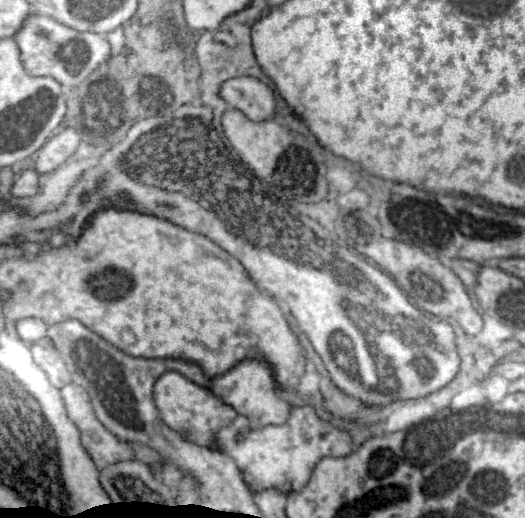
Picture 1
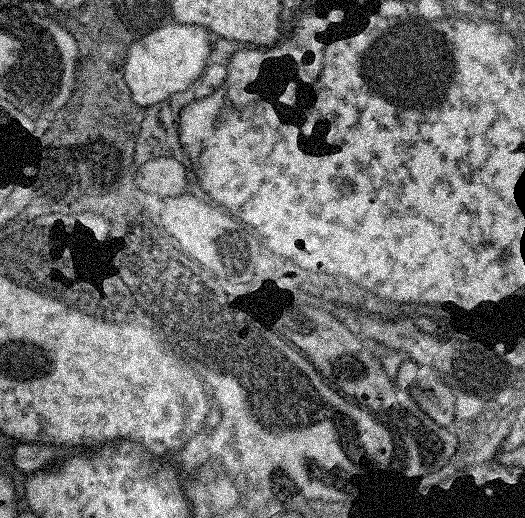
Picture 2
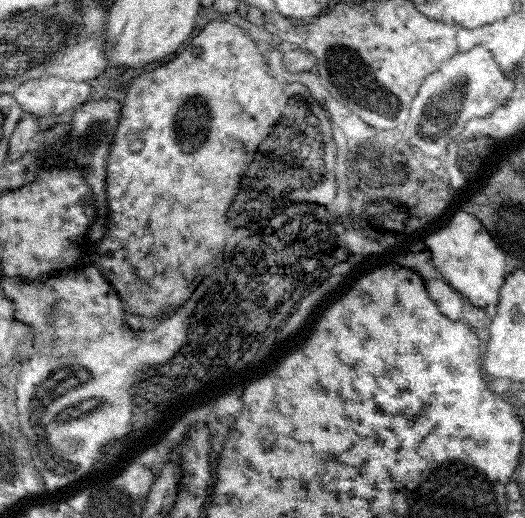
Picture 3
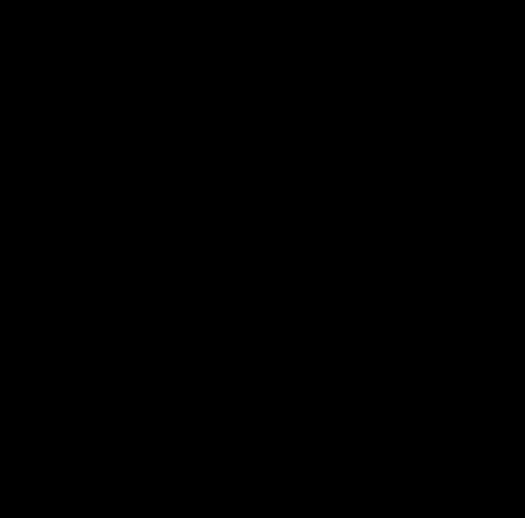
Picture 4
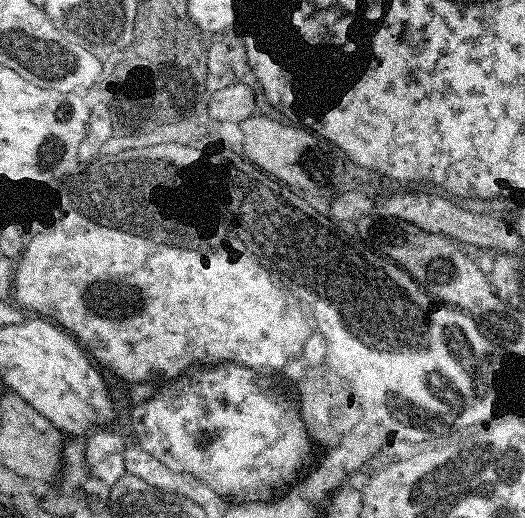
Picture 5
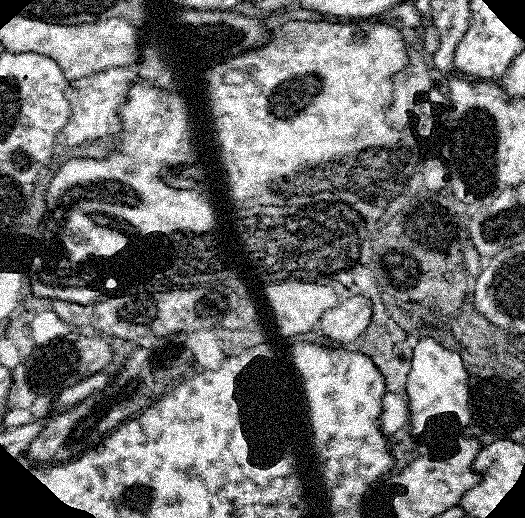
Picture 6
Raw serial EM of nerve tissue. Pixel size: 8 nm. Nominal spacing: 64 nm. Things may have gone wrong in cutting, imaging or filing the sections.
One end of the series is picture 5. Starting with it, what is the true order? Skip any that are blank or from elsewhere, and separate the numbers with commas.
5, 2, 3, 6, 1

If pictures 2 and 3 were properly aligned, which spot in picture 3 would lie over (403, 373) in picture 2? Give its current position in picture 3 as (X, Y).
(141, 466)

